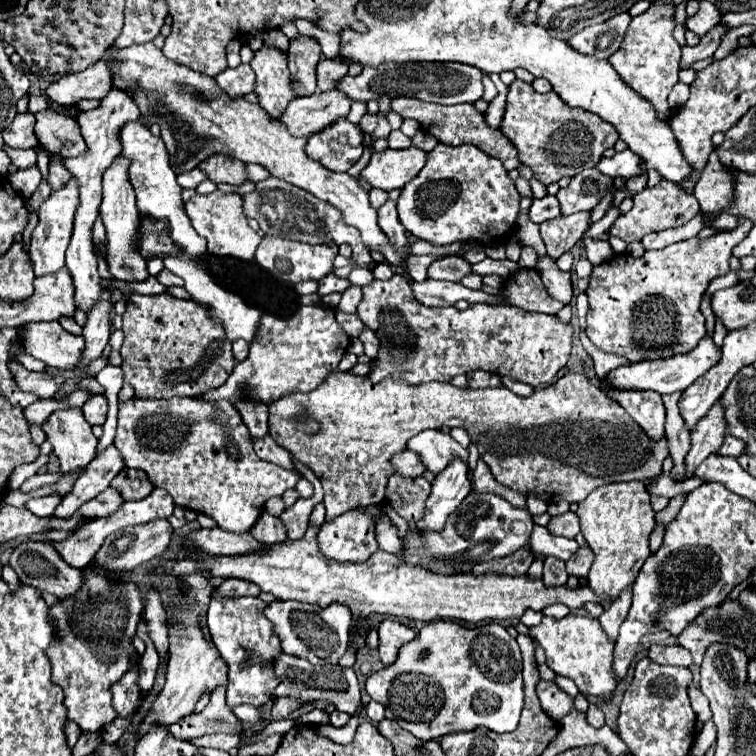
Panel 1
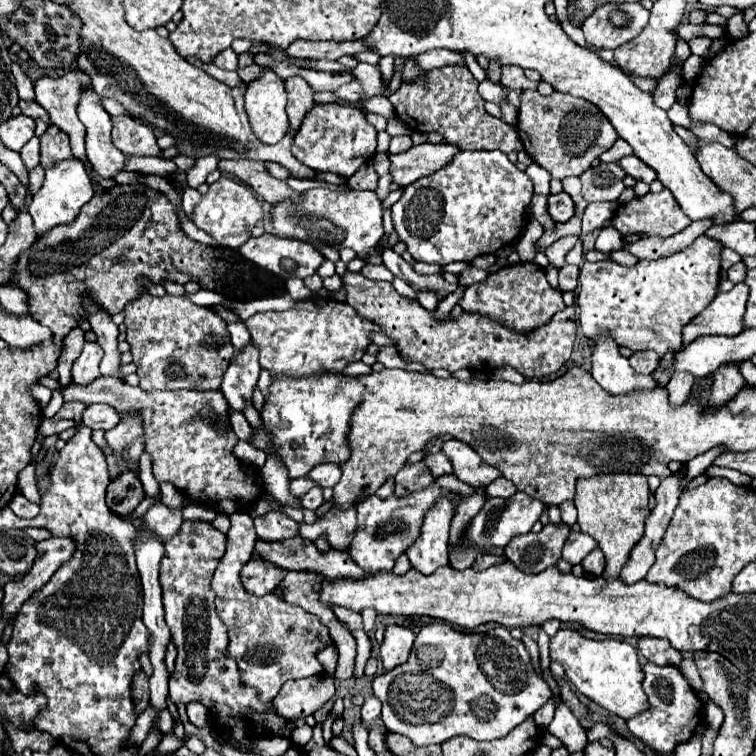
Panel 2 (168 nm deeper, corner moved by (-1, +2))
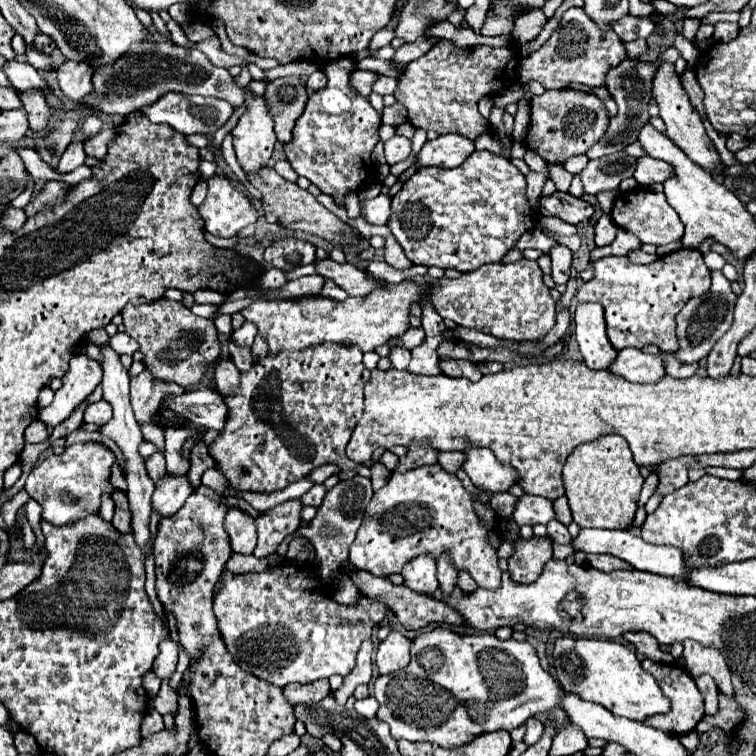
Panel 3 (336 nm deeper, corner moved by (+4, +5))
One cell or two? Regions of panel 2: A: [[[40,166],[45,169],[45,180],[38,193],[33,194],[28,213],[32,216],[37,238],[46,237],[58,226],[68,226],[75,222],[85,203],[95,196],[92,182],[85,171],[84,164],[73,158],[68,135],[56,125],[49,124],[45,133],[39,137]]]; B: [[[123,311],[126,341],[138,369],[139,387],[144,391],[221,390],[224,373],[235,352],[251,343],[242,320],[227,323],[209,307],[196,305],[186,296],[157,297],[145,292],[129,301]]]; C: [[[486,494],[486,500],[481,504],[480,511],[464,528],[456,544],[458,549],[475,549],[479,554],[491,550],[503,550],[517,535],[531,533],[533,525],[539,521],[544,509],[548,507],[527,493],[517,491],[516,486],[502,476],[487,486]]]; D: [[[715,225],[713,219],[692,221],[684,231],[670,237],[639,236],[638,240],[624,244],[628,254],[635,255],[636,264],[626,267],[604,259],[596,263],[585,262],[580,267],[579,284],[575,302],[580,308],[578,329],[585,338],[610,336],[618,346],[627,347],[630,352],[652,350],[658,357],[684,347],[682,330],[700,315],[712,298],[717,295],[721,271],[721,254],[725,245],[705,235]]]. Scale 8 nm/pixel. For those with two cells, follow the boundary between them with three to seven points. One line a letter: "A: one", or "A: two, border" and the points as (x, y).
A: two, border (73, 158), (60, 160), (54, 166), (45, 170)
B: two, border (227, 323), (228, 337), (235, 351)
C: two, border (518, 491), (508, 498), (487, 496)
D: two, border (704, 234), (700, 234), (692, 242), (670, 254), (653, 259), (637, 260)

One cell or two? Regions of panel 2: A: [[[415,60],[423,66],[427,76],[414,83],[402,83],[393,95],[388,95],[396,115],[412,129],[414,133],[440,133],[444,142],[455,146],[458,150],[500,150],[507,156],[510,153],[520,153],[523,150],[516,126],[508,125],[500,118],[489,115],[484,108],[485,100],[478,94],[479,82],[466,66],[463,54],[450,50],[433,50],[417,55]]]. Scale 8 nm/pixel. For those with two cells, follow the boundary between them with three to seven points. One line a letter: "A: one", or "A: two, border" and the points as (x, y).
A: two, border (466, 66), (445, 65), (432, 68), (427, 72)

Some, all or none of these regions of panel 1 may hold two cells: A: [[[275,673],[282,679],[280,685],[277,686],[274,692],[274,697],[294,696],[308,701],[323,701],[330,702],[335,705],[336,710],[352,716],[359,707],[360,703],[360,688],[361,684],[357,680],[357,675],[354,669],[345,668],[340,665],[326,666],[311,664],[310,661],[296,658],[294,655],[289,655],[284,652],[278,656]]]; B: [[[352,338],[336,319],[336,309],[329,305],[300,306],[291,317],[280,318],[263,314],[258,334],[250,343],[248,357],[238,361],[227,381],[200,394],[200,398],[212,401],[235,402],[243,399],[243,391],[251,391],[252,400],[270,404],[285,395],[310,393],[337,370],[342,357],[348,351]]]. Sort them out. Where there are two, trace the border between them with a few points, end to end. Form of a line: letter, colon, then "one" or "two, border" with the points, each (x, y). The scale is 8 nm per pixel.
A: one
B: one

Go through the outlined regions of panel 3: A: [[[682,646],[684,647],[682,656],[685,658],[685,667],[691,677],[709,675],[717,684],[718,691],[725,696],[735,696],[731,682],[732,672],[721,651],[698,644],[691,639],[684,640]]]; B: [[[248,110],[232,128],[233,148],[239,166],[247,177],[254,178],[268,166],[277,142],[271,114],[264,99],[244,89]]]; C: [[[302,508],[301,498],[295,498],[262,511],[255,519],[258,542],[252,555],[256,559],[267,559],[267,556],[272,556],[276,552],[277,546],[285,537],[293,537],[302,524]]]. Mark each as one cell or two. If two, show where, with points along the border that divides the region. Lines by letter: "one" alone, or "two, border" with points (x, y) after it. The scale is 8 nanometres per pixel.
A: one
B: one
C: one

